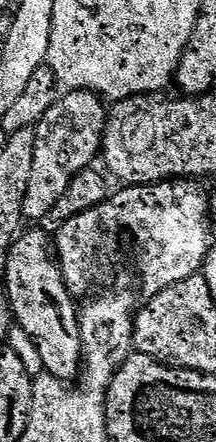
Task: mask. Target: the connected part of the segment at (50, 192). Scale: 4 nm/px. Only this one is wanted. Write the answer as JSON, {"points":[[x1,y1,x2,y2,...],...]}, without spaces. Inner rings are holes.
{"points":[[71,89,62,92,47,115,37,122,31,179,27,179,27,195,23,195,21,208,22,218,26,222,41,223,44,217,48,218,63,191,67,191,67,183,71,183,79,171,90,168,93,160,98,160,106,116,106,102,98,94,89,89]]}

